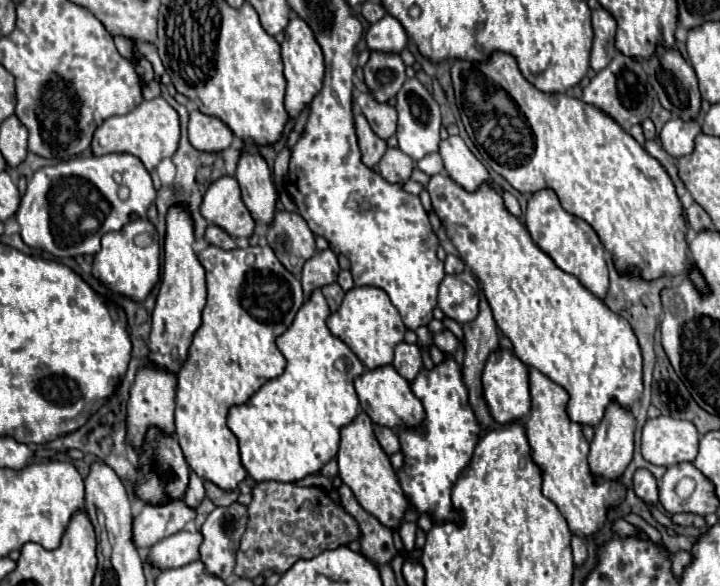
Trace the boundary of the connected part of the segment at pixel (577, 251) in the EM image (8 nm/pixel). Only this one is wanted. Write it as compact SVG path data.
M541 189L529 197L527 211L525 211L525 225L533 241L557 263L559 269L575 275L581 281L581 285L587 287L599 299L605 297L609 287L609 275L607 275L607 265L603 257L605 247L587 221L567 213L561 207L553 189Z

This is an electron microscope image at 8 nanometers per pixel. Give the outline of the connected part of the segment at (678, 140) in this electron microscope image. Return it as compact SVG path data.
M671 119L665 123L661 131L663 149L673 157L689 155L695 147L695 137L701 133L701 125L697 119Z

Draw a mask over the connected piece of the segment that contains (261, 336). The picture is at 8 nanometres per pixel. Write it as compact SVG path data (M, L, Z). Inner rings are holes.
M209 245L199 253L199 261L207 275L207 305L201 313L201 327L197 329L197 335L193 335L193 343L189 347L189 359L185 359L181 371L177 373L175 433L179 431L179 445L189 467L201 479L213 481L217 487L231 491L247 477L247 471L241 465L237 439L227 427L229 407L245 403L255 391L259 391L261 385L283 373L285 357L277 349L275 339L293 323L305 297L301 291L301 281L281 265L269 245L231 251ZM249 253L255 255L255 263L248 261Z

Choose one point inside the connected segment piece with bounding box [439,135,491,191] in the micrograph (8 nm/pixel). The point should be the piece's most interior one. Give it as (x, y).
(462, 166)

